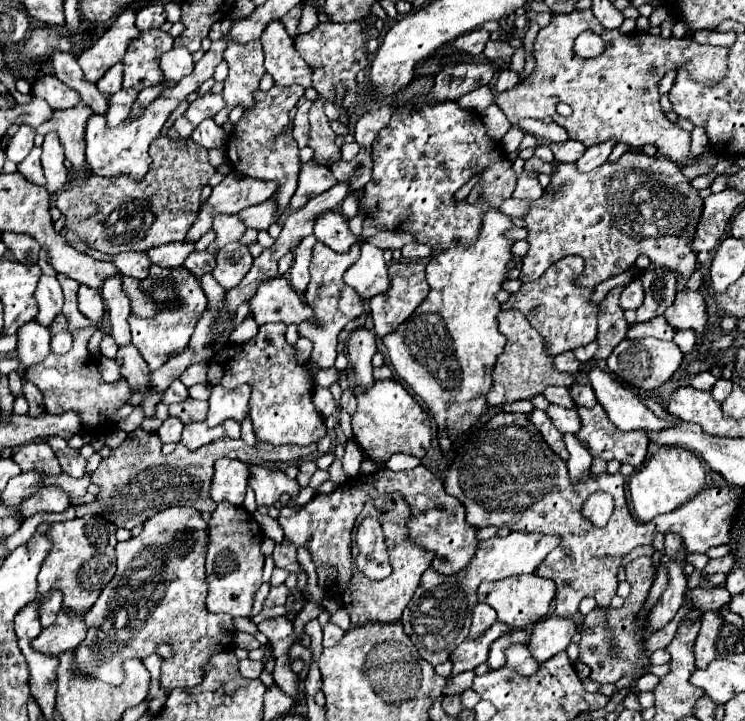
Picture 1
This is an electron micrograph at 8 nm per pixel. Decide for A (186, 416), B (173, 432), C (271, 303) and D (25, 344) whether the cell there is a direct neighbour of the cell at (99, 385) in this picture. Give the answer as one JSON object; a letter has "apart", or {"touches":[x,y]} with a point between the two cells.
{"A":"apart","B":"apart","C":"apart","D":{"touches":[38,362]}}

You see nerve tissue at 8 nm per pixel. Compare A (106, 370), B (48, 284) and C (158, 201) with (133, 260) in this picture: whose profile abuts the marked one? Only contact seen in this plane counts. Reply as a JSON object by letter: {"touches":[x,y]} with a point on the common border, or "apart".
{"A":"apart","B":"apart","C":{"touches":[111,253]}}

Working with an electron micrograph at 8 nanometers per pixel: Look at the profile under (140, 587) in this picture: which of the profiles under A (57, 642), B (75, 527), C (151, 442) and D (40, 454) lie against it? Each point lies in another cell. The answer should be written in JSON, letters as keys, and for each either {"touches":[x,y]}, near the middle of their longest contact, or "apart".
{"A":{"touches":[86,631]},"B":{"touches":[109,580]},"C":{"touches":[171,506]},"D":"apart"}

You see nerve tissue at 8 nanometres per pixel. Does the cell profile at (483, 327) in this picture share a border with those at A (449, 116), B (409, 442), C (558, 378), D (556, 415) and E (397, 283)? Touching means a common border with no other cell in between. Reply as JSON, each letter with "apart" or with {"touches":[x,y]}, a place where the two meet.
{"A":{"touches":[478,231]},"B":{"touches":[399,380]},"C":{"touches":[497,356]},"D":"apart","E":{"touches":[416,307]}}

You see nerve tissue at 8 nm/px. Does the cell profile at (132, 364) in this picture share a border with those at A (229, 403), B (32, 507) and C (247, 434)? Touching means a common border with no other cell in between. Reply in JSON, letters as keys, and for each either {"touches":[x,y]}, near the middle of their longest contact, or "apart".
{"A":"apart","B":"apart","C":"apart"}

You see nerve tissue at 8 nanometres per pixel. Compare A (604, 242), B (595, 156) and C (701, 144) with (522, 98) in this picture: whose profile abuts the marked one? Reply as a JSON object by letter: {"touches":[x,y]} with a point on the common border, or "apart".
{"A":{"touches":[670,160]},"B":{"touches":[603,142]},"C":{"touches":[690,147]}}

